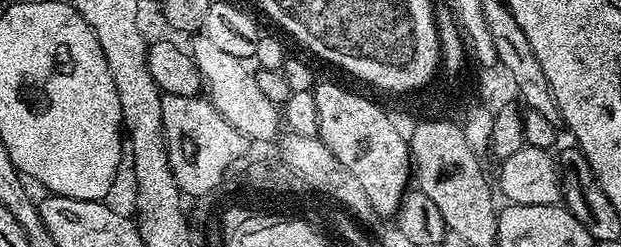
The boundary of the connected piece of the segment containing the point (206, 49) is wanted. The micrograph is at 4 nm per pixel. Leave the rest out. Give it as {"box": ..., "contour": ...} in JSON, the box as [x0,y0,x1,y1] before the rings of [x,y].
{"box":[191,33,282,141],"contour":[[[205,33],[195,34],[191,41],[191,57],[201,73],[208,99],[216,109],[249,140],[270,141],[274,138],[274,141],[282,129],[281,112],[261,93],[254,73],[246,67],[248,65],[220,50]]]}

